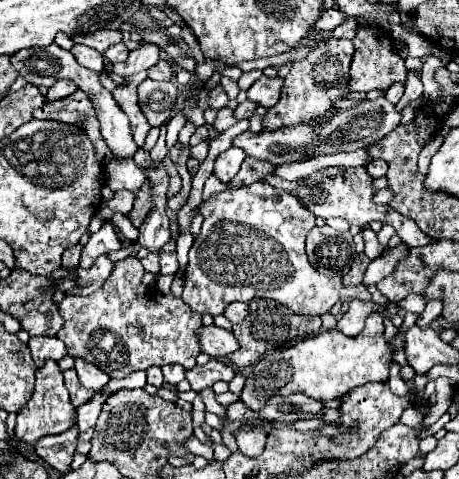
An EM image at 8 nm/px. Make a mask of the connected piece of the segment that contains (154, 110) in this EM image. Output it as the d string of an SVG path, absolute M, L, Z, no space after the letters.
M145 79L139 85L139 107L145 113L151 127L163 125L173 111L177 101L177 85L173 81L153 81Z

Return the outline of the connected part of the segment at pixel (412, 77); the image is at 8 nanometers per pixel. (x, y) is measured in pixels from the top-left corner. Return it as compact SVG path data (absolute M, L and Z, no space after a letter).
M409 71L409 77L407 77L407 83L405 83L405 93L401 97L401 101L395 105L397 107L397 113L401 113L411 101L419 99L423 95L423 83L419 79L419 73L415 71Z

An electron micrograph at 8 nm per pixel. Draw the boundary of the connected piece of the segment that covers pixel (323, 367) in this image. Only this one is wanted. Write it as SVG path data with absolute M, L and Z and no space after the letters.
M371 313L365 321L365 329L355 337L347 337L339 333L337 329L329 329L321 335L313 335L307 339L297 341L293 347L279 351L275 357L261 359L253 373L247 377L247 383L241 391L241 401L253 409L259 411L265 401L273 395L291 395L291 393L305 393L311 399L329 401L347 395L351 389L359 387L361 383L369 381L381 381L385 383L389 379L389 369L393 363L393 347L401 349L405 345L405 333L415 325L417 315L407 313L403 325L397 329L397 335L391 343L387 343L383 331L383 317L377 313Z

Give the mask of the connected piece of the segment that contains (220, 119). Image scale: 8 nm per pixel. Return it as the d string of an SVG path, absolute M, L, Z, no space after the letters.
M223 107L223 109L219 109L219 113L217 113L217 119L215 119L215 123L211 125L217 133L223 133L225 129L229 129L231 125L235 125L237 121L235 121L235 117L233 117L233 109L229 109L229 107Z

